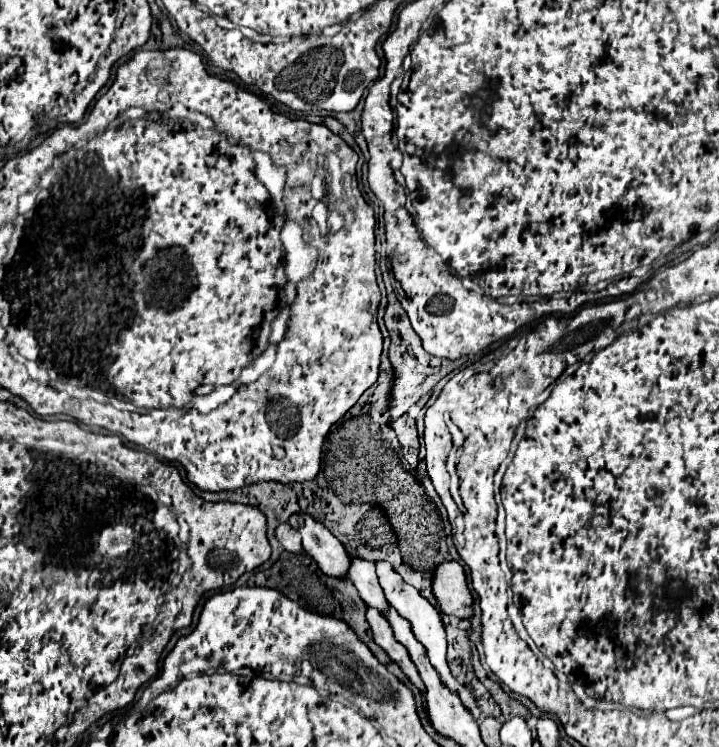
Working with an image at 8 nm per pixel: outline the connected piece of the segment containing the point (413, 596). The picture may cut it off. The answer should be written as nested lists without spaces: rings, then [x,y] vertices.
[[[376,560],[376,574],[378,574],[378,580],[380,580],[380,586],[382,586],[382,590],[384,590],[386,600],[398,610],[398,614],[400,614],[402,618],[406,618],[406,620],[412,624],[412,630],[414,630],[418,642],[424,644],[432,666],[434,666],[434,668],[438,670],[438,674],[442,676],[442,682],[444,682],[450,690],[454,690],[454,692],[460,694],[460,700],[464,702],[464,706],[468,706],[468,710],[472,710],[474,718],[478,720],[478,718],[480,718],[480,710],[478,710],[478,706],[476,706],[472,694],[470,694],[460,682],[456,682],[456,680],[452,678],[450,670],[448,670],[448,662],[446,662],[446,628],[444,628],[442,616],[440,616],[440,610],[434,608],[416,588],[412,588],[410,584],[406,584],[406,582],[402,580],[402,576],[400,576],[386,560]]]

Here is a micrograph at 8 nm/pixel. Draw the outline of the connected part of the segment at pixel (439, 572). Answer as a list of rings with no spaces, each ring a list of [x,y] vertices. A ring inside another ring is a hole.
[[[450,560],[436,568],[432,590],[444,614],[460,620],[470,620],[474,616],[474,598],[468,590],[464,568],[458,562]]]

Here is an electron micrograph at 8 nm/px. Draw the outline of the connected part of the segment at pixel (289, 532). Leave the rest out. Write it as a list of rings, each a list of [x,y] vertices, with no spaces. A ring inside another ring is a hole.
[[[286,522],[278,524],[276,530],[274,530],[274,536],[278,538],[278,542],[280,542],[288,552],[302,552],[300,532],[294,530],[290,524],[286,524]]]

